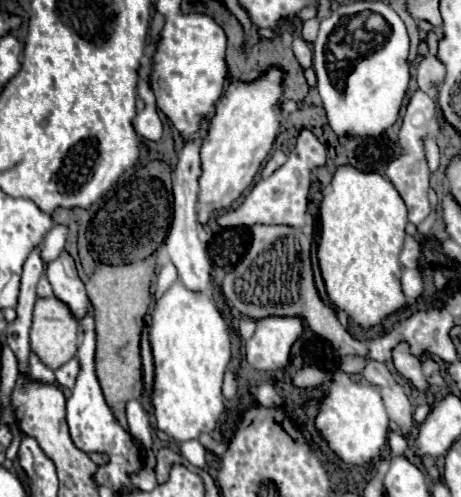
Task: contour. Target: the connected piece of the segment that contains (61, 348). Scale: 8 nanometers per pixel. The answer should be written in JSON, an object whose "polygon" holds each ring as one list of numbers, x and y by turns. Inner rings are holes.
{"polygon":[[54,296,44,298,44,300,38,298,36,306,34,306,34,322,30,328,30,348,40,358,40,362,44,366,48,366,50,370,60,368,62,364,66,364,70,358,76,356,78,342,80,342,80,324,68,312,68,306,60,300,56,300]]}

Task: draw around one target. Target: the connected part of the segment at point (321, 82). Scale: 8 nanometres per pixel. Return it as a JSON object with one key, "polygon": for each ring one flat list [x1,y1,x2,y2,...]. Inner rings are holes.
{"polygon":[[354,2,338,6,330,18,320,22,320,32,314,42,314,70,318,76,318,92,324,102,330,126,340,136,376,136,386,132,396,118,406,96,406,86,410,80,410,66,408,66,408,52,410,40,402,18,390,8,386,2],[360,10,372,10,384,16,390,24,390,36,382,44,382,48,372,50,366,56,356,56,354,60,338,60,334,54,328,52,328,36,340,24,340,16,354,16]]}

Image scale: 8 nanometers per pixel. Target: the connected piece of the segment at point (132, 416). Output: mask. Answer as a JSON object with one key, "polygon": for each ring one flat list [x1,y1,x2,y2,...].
{"polygon":[[130,400,126,404,126,418,128,418,128,430,132,438,146,450,152,448,152,434,150,434,150,420,144,412,142,404,138,400]]}

